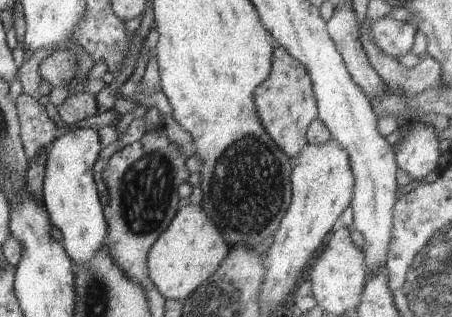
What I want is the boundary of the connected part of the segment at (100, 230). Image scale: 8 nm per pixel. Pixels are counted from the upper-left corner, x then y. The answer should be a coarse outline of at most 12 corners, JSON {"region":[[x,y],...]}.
{"region":[[97,130],[46,154],[42,203],[73,263],[107,239]]}

